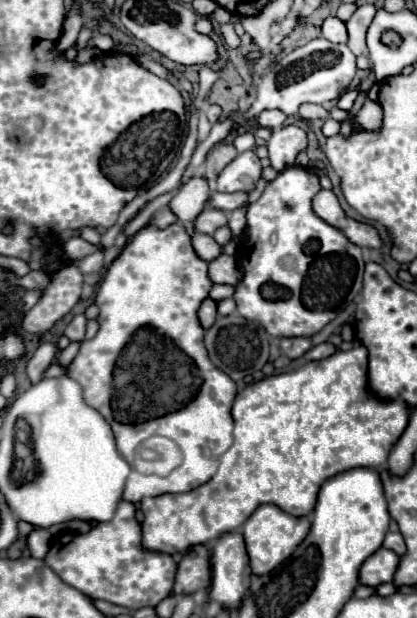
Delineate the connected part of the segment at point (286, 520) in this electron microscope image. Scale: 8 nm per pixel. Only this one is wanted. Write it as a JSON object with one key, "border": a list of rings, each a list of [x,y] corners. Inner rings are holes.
{"border":[[[273,504],[259,506],[249,516],[249,520],[245,520],[245,524],[241,526],[241,534],[243,534],[243,540],[245,540],[245,548],[247,548],[247,554],[249,554],[249,562],[251,562],[253,574],[255,576],[265,576],[271,570],[275,570],[303,542],[303,538],[307,536],[309,528],[311,528],[311,522],[309,522],[307,516],[297,518],[297,516],[285,514],[283,510],[279,510]]]}

